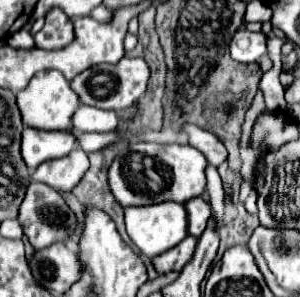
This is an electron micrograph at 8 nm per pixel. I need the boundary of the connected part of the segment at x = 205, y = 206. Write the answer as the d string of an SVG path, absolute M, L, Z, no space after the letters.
M197 196L189 202L185 202L185 208L189 212L189 234L199 238L201 232L205 230L205 224L209 222L209 216L213 214L211 204L203 196Z

